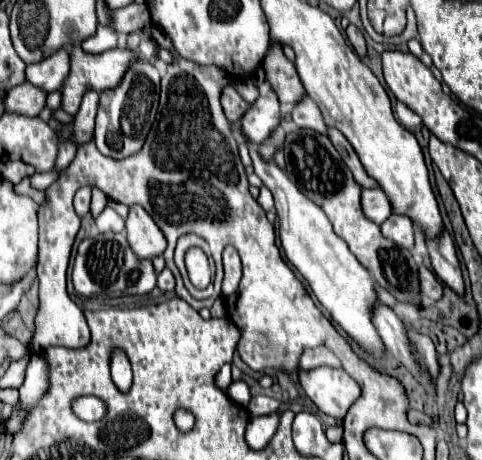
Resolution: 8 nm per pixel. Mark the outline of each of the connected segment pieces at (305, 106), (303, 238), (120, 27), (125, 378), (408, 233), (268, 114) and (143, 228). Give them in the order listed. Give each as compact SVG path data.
M303 96L297 102L297 106L293 106L291 118L299 128L311 128L311 130L317 130L317 132L327 130L317 104L313 104L313 100L309 100L309 96Z
M253 148L251 158L255 174L263 180L263 184L271 190L275 198L275 208L279 214L279 240L287 260L307 280L315 298L331 314L331 318L347 332L347 336L355 340L361 346L361 350L365 350L373 358L383 358L387 350L381 344L381 336L377 336L377 330L371 322L371 308L379 304L373 276L357 262L357 258L349 252L347 244L333 232L329 220L325 218L325 212L321 212L317 204L313 204L305 194L301 194L275 162L261 160L257 150Z
M127 4L125 8L113 10L109 20L113 20L111 26L117 30L119 36L117 47L126 48L128 35L143 30L143 26L151 22L151 16L145 4Z
M123 352L113 354L111 374L113 374L113 382L115 382L117 390L119 392L129 392L133 376L131 376L131 364L129 364L129 360L127 360L127 356Z
M389 216L381 226L381 234L389 240L393 240L395 244L399 244L401 248L411 250L415 236L413 236L413 224L409 218L405 216Z
M265 82L259 86L261 96L247 108L245 116L239 120L239 128L249 144L263 144L267 136L279 126L281 122L281 110L279 100L273 92L273 88Z
M137 204L129 206L129 216L125 220L127 240L131 244L131 250L139 258L155 258L161 256L167 248L167 240L159 226L153 222L153 218Z

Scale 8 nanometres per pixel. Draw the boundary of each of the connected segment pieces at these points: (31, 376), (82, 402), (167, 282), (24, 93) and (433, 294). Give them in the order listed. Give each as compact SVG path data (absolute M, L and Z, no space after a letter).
M35 354L29 358L29 364L25 368L25 380L19 386L21 394L21 406L29 408L31 404L35 406L37 400L45 394L45 388L49 386L47 380L47 362L41 354Z
M93 396L75 400L73 410L81 420L87 420L87 422L95 422L95 420L101 420L105 416L105 404Z
M163 268L163 272L157 276L157 286L159 286L163 292L173 292L173 290L175 290L175 278L173 278L173 274L169 272L169 268Z
M29 82L11 88L5 96L5 112L23 114L23 116L37 116L45 108L45 92L31 86Z
M419 266L419 294L421 298L431 298L431 300L439 300L443 296L443 284L437 280L437 276L425 268L425 266Z

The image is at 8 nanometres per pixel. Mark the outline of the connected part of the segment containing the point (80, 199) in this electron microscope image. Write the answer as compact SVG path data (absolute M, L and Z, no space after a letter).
M85 186L85 188L79 188L77 194L75 194L75 212L79 216L87 214L89 212L89 202L91 202L91 188Z

